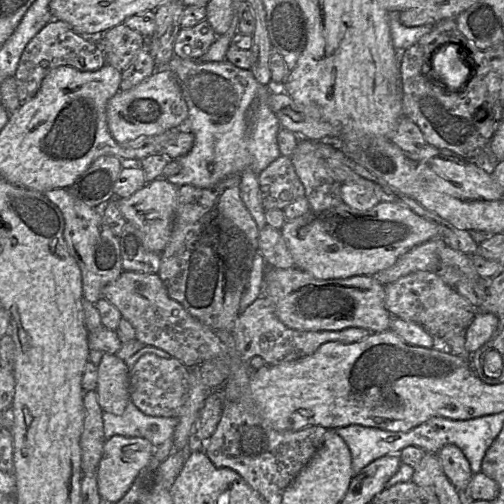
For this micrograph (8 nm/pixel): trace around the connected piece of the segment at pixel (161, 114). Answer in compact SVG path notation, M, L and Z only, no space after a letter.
M160 69L135 87L126 91L119 90L108 101L106 115L112 137L118 143L124 143L140 136L182 128L188 116L188 107L175 75L169 69Z

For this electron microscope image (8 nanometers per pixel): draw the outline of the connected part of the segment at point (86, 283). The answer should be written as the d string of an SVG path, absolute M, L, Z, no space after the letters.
M54 188L44 195L61 211L64 218L63 238L70 255L75 259L81 272L83 298L95 304L102 298L102 289L114 282L122 273L118 237L102 219L102 213L75 198L68 189Z

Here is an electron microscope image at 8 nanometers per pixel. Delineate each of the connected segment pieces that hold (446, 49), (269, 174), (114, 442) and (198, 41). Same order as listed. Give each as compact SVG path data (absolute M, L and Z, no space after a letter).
M457 44L440 46L432 54L430 63L431 68L427 71L427 76L437 80L448 90L462 89L471 78L471 59Z
M282 155L258 175L258 183L264 210L283 210L305 193L291 158Z
M113 435L103 445L103 453L96 471L98 493L102 500L115 503L129 490L140 472L150 462L154 446L145 438Z
M206 19L193 27L180 28L173 45L173 53L182 59L200 59L216 36Z

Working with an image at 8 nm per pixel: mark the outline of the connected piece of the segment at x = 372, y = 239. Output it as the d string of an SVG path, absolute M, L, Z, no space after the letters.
M343 202L321 212L314 212L310 209L300 217L286 220L279 231L293 257L295 268L317 279L342 279L357 275L372 276L392 266L411 247L440 235L437 223L417 215L405 206L391 202L379 202L367 211L356 210Z

